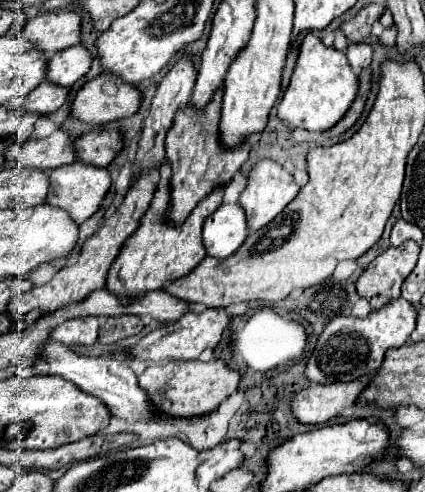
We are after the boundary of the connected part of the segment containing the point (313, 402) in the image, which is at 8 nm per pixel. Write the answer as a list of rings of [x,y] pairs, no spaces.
[[[354,379],[352,383],[310,385],[294,397],[294,417],[302,423],[326,423],[328,419],[350,409],[366,385],[368,383],[364,379]]]

